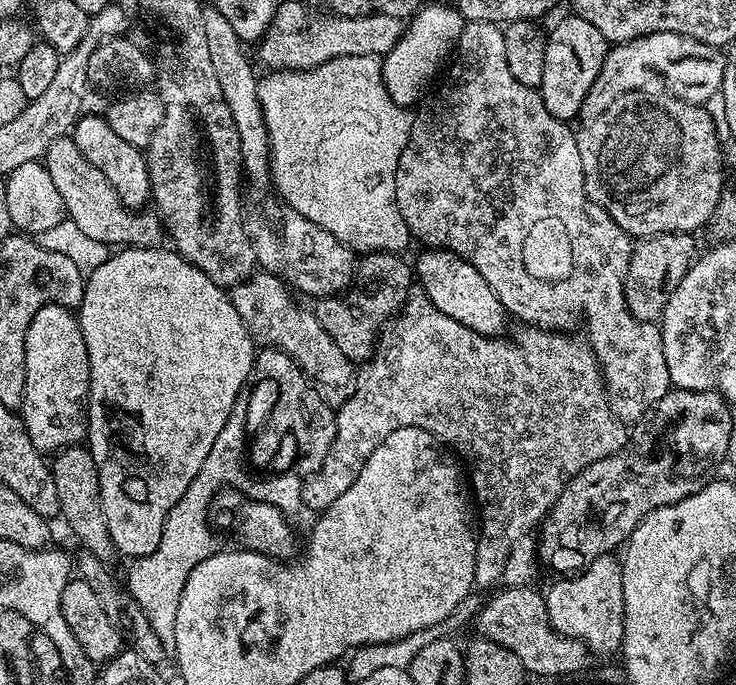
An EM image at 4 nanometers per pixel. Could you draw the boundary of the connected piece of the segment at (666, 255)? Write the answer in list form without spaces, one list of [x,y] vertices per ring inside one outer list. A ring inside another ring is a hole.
[[[662,232],[658,236],[645,236],[633,243],[624,279],[624,297],[626,298],[626,306],[630,310],[630,314],[634,314],[634,318],[656,322],[663,316],[666,302],[670,302],[670,294],[674,294],[678,282],[682,282],[682,278],[697,259],[696,238],[690,232]]]

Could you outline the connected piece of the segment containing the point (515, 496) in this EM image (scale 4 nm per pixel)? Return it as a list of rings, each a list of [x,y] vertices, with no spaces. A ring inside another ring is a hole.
[[[413,290],[409,292],[408,301],[404,304],[399,315],[387,326],[381,327],[376,338],[376,351],[361,367],[365,368],[361,372],[359,369],[354,380],[351,398],[345,404],[339,405],[336,412],[336,437],[320,469],[303,481],[303,503],[307,507],[309,504],[310,507],[316,508],[315,510],[329,508],[334,502],[334,498],[339,498],[341,494],[346,494],[346,490],[350,490],[350,486],[358,478],[362,466],[370,458],[372,451],[394,430],[421,428],[427,432],[433,432],[437,440],[447,445],[466,465],[466,472],[470,477],[470,488],[474,493],[475,503],[478,505],[478,539],[476,557],[474,558],[475,587],[477,589],[488,588],[491,584],[503,581],[506,562],[510,558],[510,554],[516,549],[516,545],[529,535],[528,531],[539,520],[543,521],[547,517],[553,506],[556,505],[557,498],[564,493],[564,487],[586,466],[622,450],[622,446],[628,441],[629,434],[625,421],[618,419],[610,406],[608,392],[604,389],[604,374],[600,370],[600,363],[596,360],[596,355],[593,354],[587,343],[581,342],[579,344],[574,337],[568,336],[572,334],[564,330],[549,330],[535,326],[528,326],[523,330],[525,332],[520,336],[520,344],[511,344],[510,341],[504,340],[505,338],[483,336],[466,326],[462,326],[462,322],[439,312],[424,291]]]

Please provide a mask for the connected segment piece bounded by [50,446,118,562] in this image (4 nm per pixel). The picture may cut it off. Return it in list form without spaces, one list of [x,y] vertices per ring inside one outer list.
[[[87,447],[62,449],[51,457],[50,467],[52,477],[58,486],[60,516],[68,519],[73,534],[84,543],[83,547],[94,553],[99,560],[112,562],[112,559],[117,559],[116,544],[110,538],[110,530],[106,526],[106,518],[100,501],[98,466],[94,466],[94,458],[88,453]]]

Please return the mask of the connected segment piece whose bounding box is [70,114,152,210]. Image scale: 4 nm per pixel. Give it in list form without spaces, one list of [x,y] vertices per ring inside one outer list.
[[[81,115],[80,119],[72,125],[70,135],[73,142],[78,146],[78,150],[82,150],[86,162],[102,170],[102,174],[106,174],[106,182],[110,182],[110,186],[114,188],[118,198],[127,208],[143,209],[152,195],[152,183],[148,177],[148,161],[145,153],[122,139],[110,127],[110,122],[103,115],[88,115]]]

